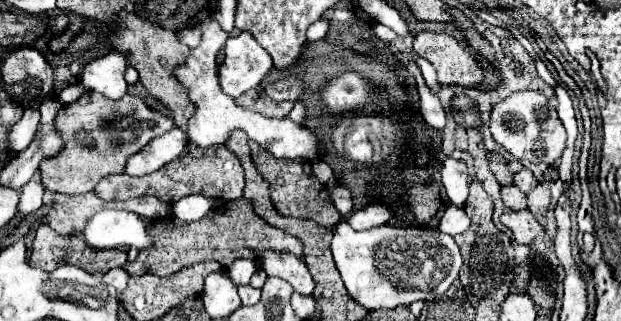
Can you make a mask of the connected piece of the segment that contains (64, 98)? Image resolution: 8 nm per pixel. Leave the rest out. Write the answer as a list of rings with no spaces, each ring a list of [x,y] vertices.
[[[74,83],[74,85],[68,85],[66,89],[62,89],[62,93],[58,97],[64,105],[70,105],[70,103],[78,101],[82,97],[82,93],[84,93],[84,87],[80,83]]]

